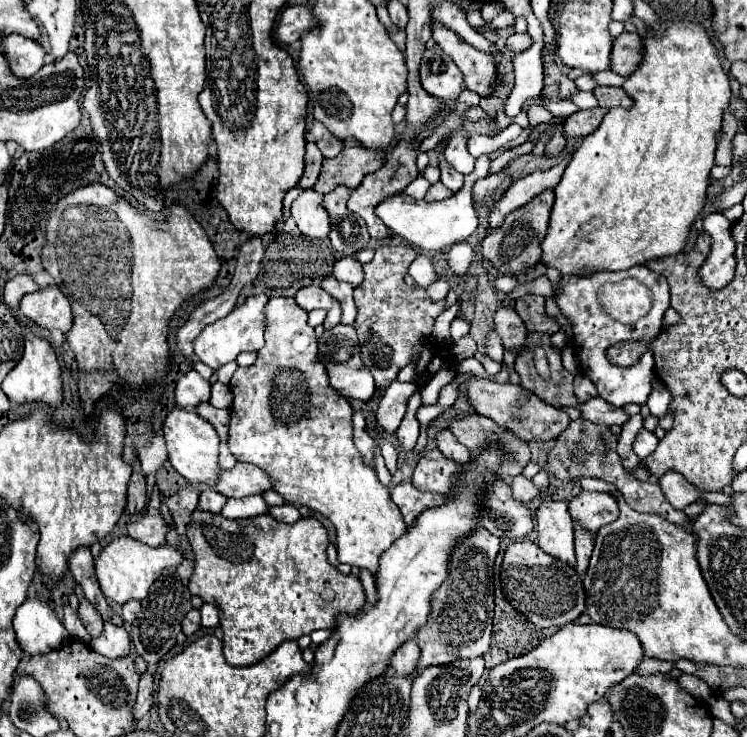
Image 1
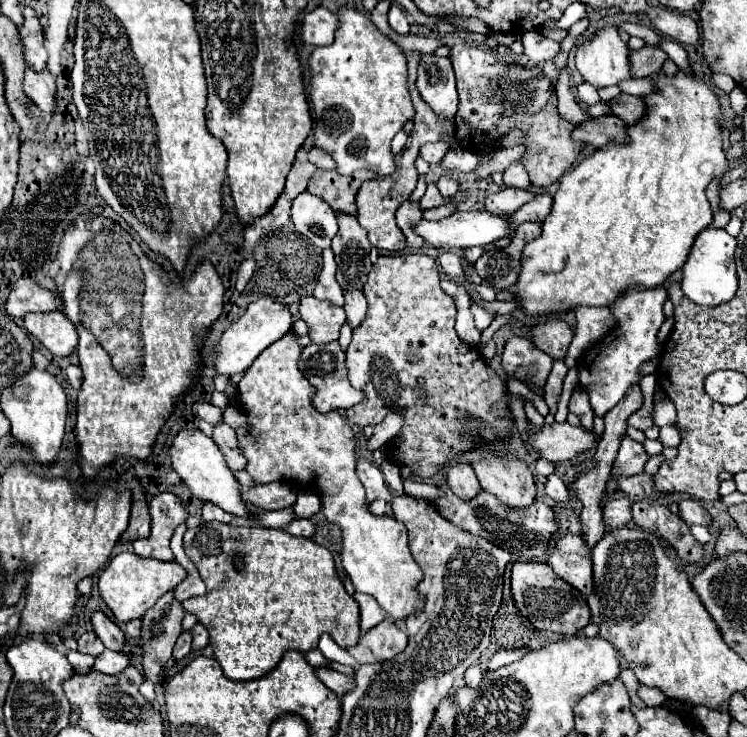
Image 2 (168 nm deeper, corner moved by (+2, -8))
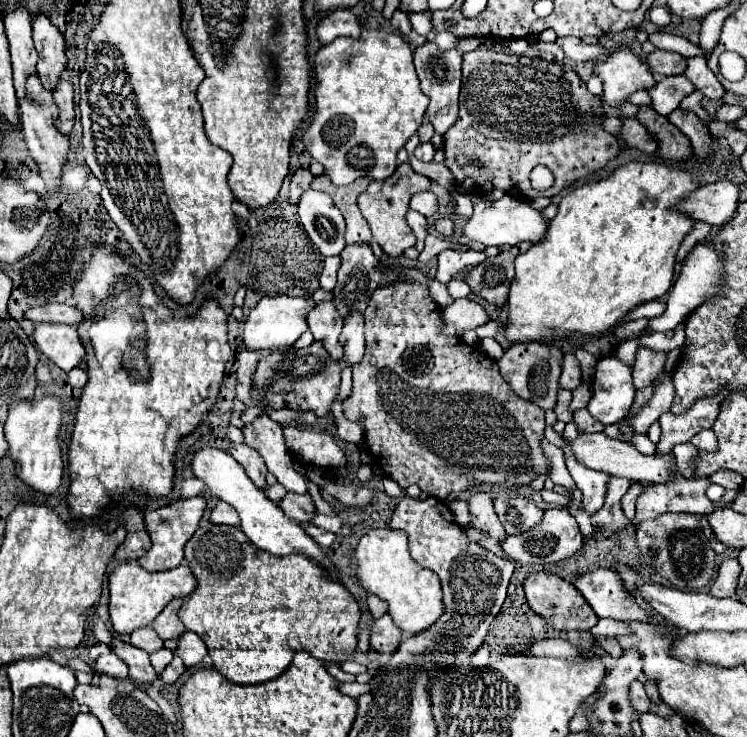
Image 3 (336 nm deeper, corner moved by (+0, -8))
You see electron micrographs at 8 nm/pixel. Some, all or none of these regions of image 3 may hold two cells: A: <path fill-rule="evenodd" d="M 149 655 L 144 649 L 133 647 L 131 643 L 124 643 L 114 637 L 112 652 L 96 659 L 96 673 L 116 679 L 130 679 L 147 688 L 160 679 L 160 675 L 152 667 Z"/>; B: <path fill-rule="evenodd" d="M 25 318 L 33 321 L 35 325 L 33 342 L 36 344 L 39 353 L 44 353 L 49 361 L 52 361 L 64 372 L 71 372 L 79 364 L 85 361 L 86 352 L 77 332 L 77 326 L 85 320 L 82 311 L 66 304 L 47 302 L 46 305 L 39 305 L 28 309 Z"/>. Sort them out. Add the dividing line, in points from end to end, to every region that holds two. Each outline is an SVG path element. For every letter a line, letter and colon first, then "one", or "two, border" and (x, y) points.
A: two, border (111, 652), (114, 652), (125, 663), (128, 668), (129, 678)
B: two, border (36, 324), (41, 321), (75, 326)

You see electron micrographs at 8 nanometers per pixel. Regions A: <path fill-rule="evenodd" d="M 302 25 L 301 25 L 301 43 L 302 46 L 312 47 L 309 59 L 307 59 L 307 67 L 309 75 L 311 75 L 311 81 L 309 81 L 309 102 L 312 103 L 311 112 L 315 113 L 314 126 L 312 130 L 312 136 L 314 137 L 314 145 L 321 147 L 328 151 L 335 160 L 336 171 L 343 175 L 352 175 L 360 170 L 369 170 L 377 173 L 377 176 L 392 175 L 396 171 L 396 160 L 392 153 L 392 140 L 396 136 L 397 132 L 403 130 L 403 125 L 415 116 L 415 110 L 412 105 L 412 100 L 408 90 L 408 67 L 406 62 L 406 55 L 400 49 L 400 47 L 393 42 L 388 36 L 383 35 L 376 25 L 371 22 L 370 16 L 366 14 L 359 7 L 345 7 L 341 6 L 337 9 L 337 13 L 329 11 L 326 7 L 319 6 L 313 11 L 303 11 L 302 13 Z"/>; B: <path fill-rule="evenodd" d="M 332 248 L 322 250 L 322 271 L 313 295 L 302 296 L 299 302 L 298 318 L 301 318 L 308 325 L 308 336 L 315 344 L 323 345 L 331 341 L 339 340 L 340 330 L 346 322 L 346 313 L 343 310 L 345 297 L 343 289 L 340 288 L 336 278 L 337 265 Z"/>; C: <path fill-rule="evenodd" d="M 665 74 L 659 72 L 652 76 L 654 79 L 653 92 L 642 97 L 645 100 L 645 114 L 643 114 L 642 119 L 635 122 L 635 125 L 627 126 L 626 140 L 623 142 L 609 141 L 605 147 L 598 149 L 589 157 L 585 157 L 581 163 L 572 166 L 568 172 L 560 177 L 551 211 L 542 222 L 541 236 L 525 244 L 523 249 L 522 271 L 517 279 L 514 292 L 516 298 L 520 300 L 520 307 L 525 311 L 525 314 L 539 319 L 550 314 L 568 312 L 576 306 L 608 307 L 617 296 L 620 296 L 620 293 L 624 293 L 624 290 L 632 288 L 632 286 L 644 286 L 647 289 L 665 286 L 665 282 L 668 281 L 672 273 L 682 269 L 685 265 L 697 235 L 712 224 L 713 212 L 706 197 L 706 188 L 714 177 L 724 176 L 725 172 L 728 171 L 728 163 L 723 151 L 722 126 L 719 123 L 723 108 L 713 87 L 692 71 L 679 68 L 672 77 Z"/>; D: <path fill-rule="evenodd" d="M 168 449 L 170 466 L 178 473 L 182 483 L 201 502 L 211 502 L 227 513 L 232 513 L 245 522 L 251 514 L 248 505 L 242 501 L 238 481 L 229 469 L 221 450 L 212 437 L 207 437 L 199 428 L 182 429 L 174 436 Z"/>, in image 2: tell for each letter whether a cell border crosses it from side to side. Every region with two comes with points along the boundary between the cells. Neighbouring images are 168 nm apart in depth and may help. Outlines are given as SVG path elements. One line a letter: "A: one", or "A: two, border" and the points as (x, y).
A: two, border (336, 13), (337, 25), (331, 42), (312, 47)
B: two, border (313, 295), (320, 299), (327, 299), (342, 307)
C: one
D: one

